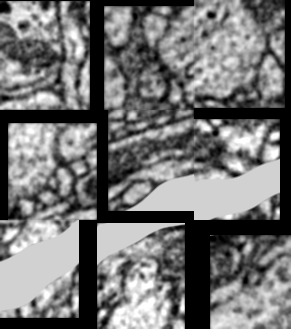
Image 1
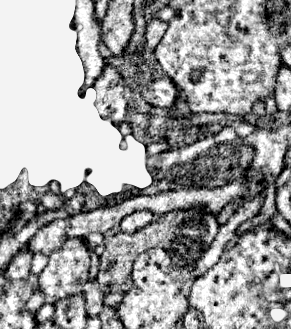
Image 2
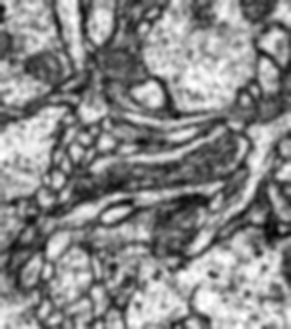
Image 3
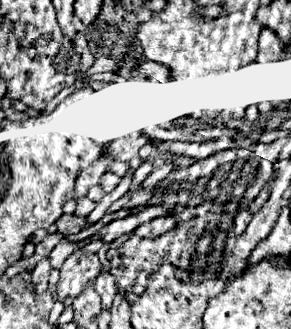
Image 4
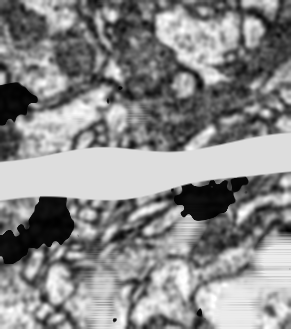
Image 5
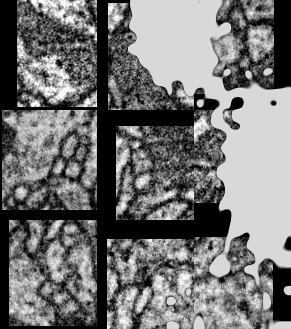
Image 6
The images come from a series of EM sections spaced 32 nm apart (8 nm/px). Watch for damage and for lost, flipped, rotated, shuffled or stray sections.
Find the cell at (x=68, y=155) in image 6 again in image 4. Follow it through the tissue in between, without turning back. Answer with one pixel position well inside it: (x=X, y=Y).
(x=90, y=179)

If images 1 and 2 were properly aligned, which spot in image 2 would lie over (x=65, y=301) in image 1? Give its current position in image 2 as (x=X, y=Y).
(x=76, y=298)

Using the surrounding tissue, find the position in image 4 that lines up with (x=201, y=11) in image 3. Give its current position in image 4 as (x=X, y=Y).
(x=211, y=0)

